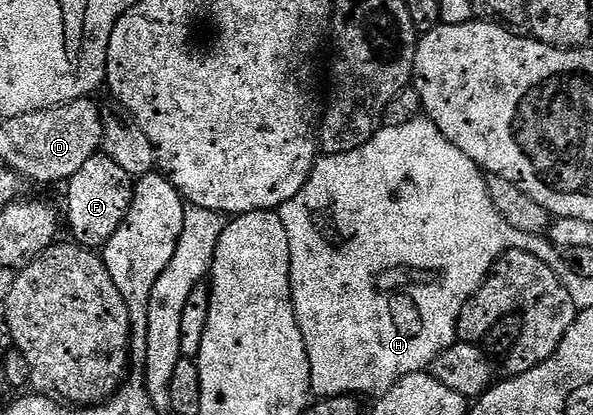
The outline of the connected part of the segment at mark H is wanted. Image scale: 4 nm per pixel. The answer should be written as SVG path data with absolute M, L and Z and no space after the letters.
M415 118L400 126L379 127L374 137L364 142L364 146L354 148L350 152L336 152L315 159L314 168L307 175L306 184L286 204L278 208L277 213L286 231L287 248L290 251L290 305L294 308L296 322L308 354L310 390L318 398L374 398L390 389L402 376L427 371L443 351L443 347L438 345L439 334L457 335L458 319L460 310L464 310L464 302L472 298L475 290L486 281L486 277L494 269L494 263L508 250L515 248L530 252L555 270L561 269L564 264L563 253L542 236L529 236L510 228L508 222L504 222L490 197L487 177L478 165L473 164L456 146L452 146L452 142L448 142L440 134L434 123L425 118Z

